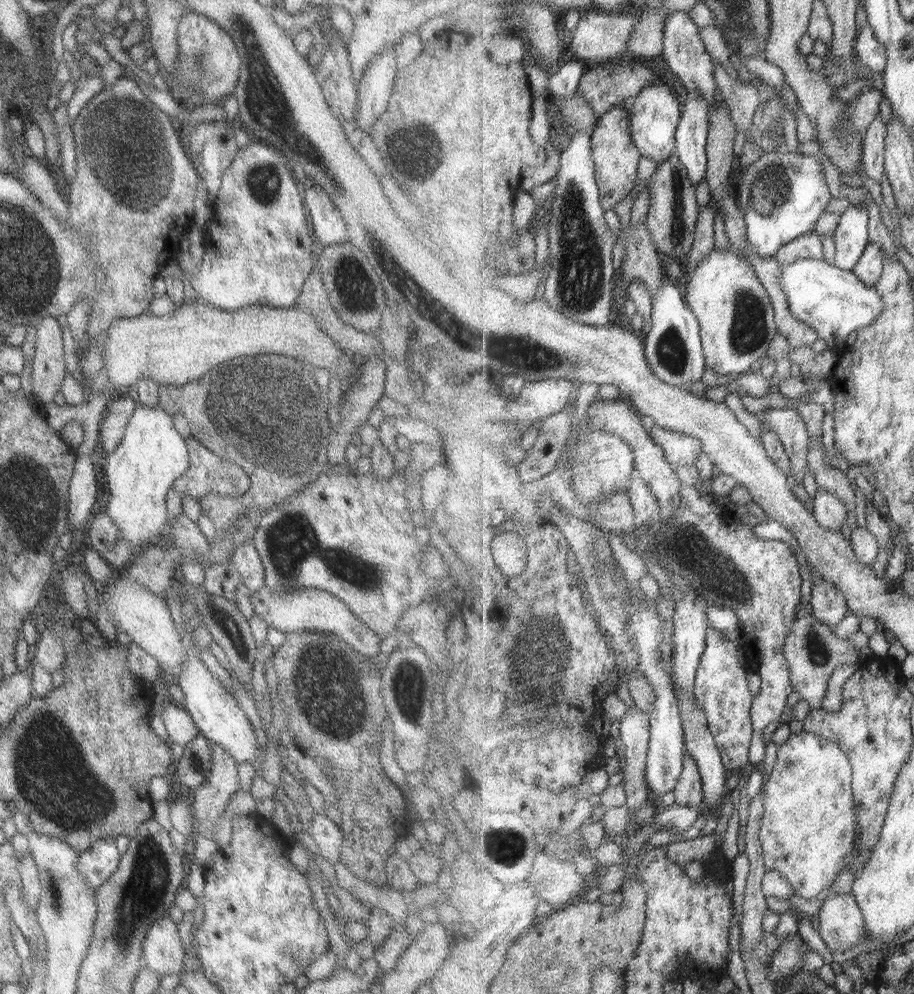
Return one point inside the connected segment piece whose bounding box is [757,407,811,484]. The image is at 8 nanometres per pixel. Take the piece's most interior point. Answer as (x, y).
(789, 424)

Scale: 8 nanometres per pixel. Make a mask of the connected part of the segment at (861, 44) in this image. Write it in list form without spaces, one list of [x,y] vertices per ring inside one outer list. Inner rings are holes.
[[[868,21],[860,29],[856,41],[856,52],[858,59],[869,66],[871,70],[883,74],[887,69],[887,47],[875,36],[873,27],[868,24]]]

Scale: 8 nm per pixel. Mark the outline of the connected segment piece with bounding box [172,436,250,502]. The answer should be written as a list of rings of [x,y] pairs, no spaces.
[[[191,436],[185,437],[184,443],[188,454],[188,467],[172,484],[173,490],[177,492],[179,498],[192,498],[199,502],[202,496],[218,494],[230,501],[249,489],[247,475],[236,464],[215,456]]]

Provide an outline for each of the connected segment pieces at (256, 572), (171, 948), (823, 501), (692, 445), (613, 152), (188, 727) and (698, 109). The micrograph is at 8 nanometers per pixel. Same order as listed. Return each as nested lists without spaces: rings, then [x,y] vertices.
[[[250,541],[239,544],[229,558],[229,562],[237,571],[242,585],[252,594],[264,586],[263,568],[259,555]]]
[[[168,916],[150,924],[140,954],[144,969],[159,976],[176,974],[188,955],[183,953],[175,923]]]
[[[818,487],[814,496],[813,514],[821,526],[841,532],[849,514],[846,504],[828,490]]]
[[[655,424],[650,430],[653,440],[663,447],[667,459],[678,466],[693,466],[704,452],[703,444],[694,436],[667,430]]]
[[[624,104],[615,106],[603,114],[597,122],[597,129],[591,135],[592,158],[595,176],[599,183],[601,203],[605,211],[613,210],[617,203],[631,194],[637,182],[637,168],[641,160],[641,151],[635,146],[631,136],[630,117]]]
[[[171,702],[161,710],[161,720],[167,731],[169,740],[181,747],[198,735],[191,717],[183,710],[180,704]]]
[[[686,92],[682,120],[676,133],[676,153],[686,166],[689,178],[697,184],[703,182],[708,169],[709,102],[705,96]]]

